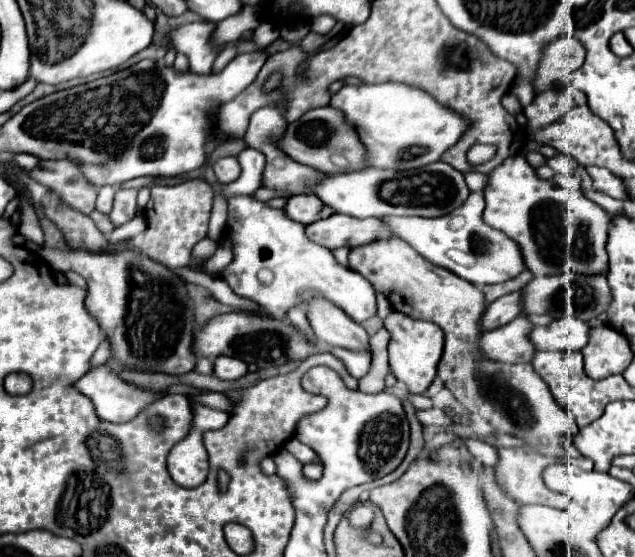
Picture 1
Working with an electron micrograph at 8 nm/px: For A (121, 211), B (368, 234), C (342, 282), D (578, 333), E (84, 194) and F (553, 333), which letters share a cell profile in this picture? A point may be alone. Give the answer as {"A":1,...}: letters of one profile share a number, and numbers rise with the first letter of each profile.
{"A":1,"B":2,"C":3,"D":4,"E":5,"F":4}

